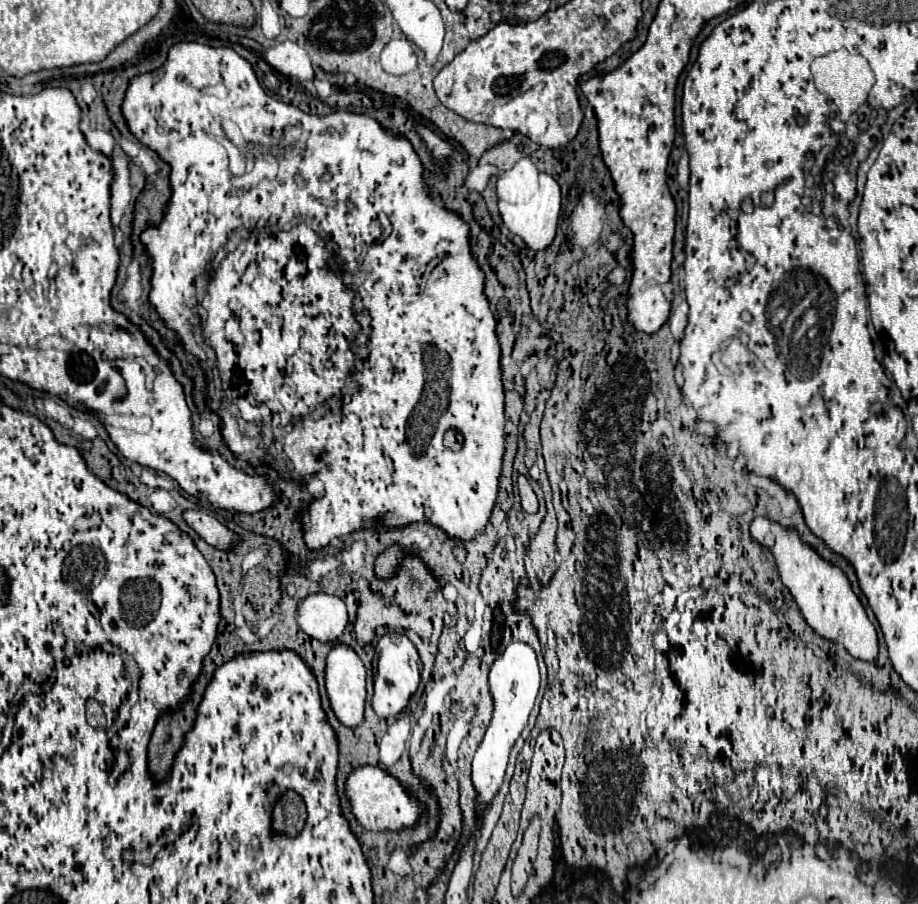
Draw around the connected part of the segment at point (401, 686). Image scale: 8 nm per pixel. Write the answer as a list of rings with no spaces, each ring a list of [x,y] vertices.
[[[393,632],[387,633],[386,636],[380,638],[376,646],[376,653],[378,663],[376,664],[374,676],[372,707],[376,714],[392,712],[392,716],[396,716],[406,708],[408,700],[412,698],[412,694],[420,686],[420,672],[422,672],[420,654],[418,654],[416,646],[410,642],[408,636]]]

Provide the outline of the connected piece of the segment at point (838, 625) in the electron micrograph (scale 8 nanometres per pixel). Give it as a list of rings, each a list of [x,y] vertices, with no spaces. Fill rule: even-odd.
[[[754,518],[750,524],[750,536],[754,536],[756,542],[762,542],[776,558],[776,564],[780,568],[780,578],[784,586],[794,596],[804,620],[808,626],[822,638],[842,644],[852,658],[874,662],[878,656],[878,640],[876,640],[876,628],[868,620],[864,606],[852,592],[852,586],[844,572],[838,566],[832,566],[830,562],[822,560],[810,546],[806,546],[794,530],[786,530],[780,524],[770,522],[768,518]]]

